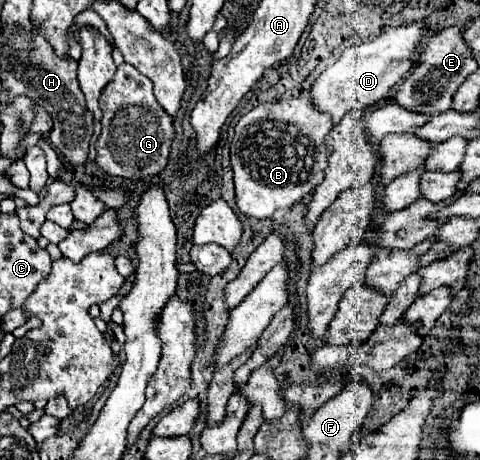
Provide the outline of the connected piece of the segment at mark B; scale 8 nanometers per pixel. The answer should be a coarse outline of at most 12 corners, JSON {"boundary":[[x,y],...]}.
{"boundary":[[308,92],[244,114],[230,144],[240,212],[314,192],[330,114]]}

